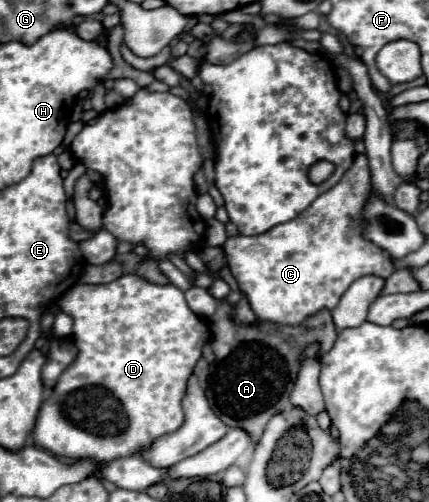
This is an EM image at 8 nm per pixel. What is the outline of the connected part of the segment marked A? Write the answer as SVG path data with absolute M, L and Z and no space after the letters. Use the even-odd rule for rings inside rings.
M221 300L217 312L209 318L209 326L213 332L215 362L211 364L207 400L213 412L227 426L239 426L251 436L259 438L271 416L291 406L289 396L295 386L299 356L305 342L321 342L321 354L325 354L333 348L339 332L331 320L331 310L319 310L315 316L309 316L299 326L279 326L273 322L263 322L251 328L243 328L235 326L231 318L233 308L225 300Z

